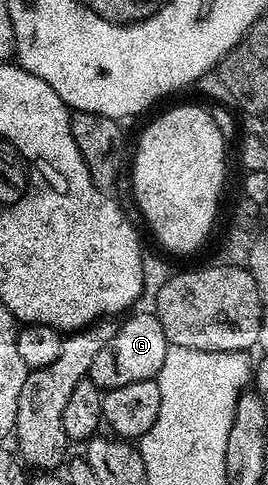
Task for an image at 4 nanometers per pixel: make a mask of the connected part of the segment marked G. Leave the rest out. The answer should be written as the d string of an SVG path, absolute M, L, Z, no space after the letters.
M155 313L136 314L133 318L123 319L114 340L110 340L110 344L106 344L106 348L102 348L98 356L94 356L94 364L90 364L88 377L95 386L100 387L101 391L122 388L126 384L138 384L138 380L155 380L162 368L162 363L166 361L169 345L166 332L162 332L162 324L157 320Z

